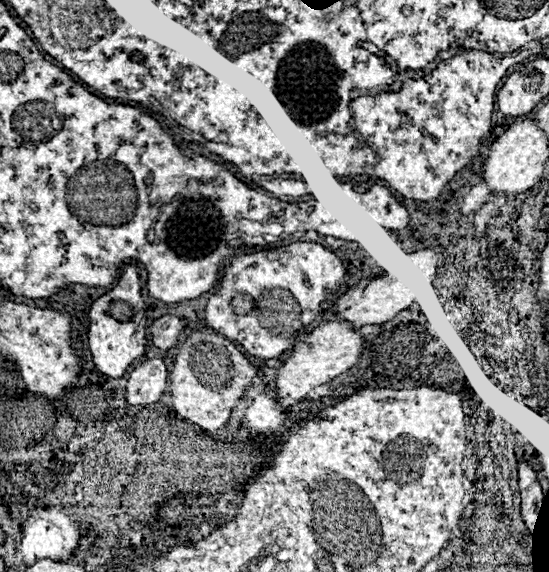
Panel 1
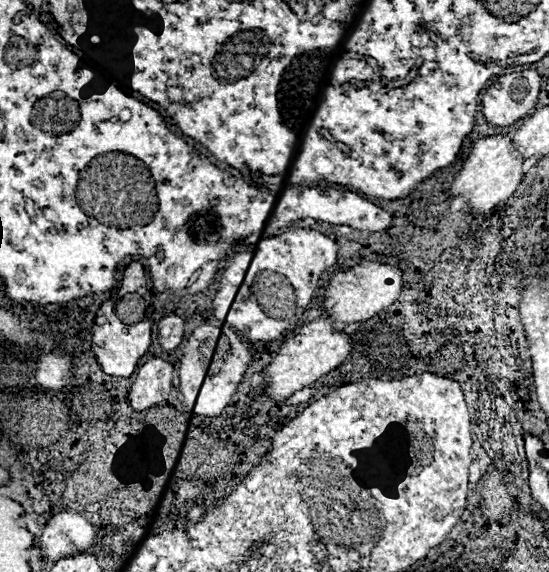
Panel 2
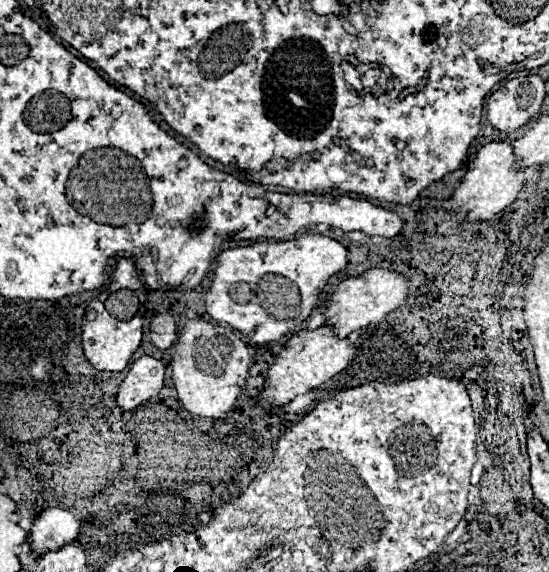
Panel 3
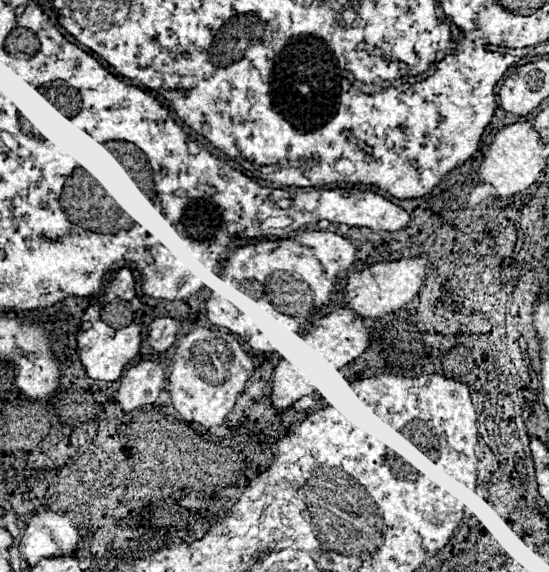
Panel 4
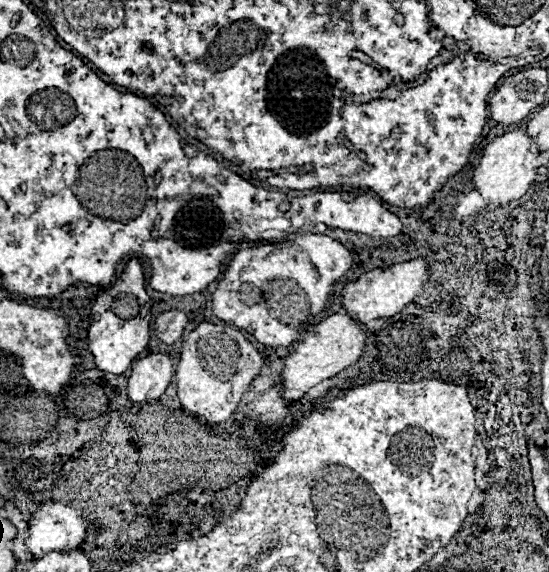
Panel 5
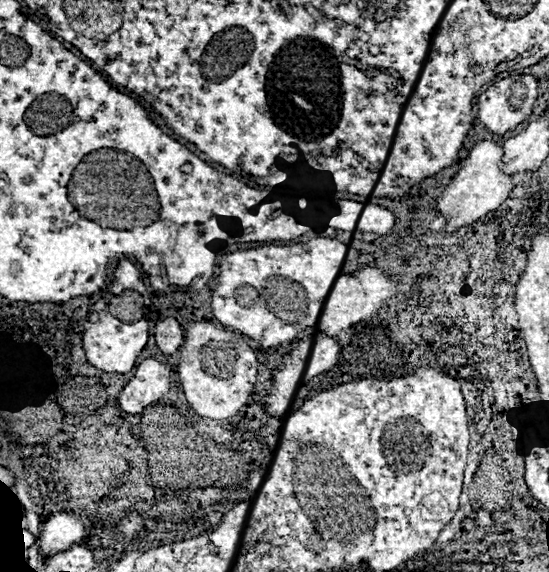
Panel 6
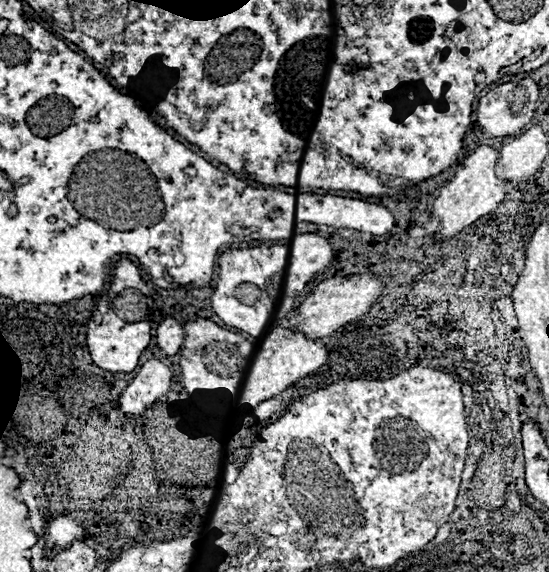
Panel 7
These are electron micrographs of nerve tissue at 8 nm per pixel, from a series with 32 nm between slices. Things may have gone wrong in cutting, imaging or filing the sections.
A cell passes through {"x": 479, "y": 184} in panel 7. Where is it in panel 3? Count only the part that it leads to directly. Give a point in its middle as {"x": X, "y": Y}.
{"x": 494, "y": 181}

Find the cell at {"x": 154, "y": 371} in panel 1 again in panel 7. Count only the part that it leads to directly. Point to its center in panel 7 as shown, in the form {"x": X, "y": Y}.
{"x": 155, "y": 380}

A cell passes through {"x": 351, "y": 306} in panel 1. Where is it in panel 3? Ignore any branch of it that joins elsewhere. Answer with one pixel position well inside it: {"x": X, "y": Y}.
{"x": 367, "y": 299}

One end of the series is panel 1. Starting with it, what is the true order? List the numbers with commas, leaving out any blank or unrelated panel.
1, 5, 4, 2, 3, 6, 7

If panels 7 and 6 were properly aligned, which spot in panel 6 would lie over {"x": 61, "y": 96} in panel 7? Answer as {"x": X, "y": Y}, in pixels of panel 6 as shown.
{"x": 58, "y": 96}

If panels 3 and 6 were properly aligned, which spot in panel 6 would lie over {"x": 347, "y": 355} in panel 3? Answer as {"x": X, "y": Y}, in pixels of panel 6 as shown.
{"x": 337, "y": 351}

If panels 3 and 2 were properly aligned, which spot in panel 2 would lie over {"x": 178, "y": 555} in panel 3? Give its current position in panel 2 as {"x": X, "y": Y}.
{"x": 167, "y": 549}

